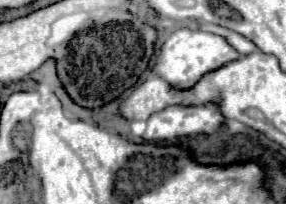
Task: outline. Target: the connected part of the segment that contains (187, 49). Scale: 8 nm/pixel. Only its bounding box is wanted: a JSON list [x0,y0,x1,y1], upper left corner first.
[153,29,241,91]

